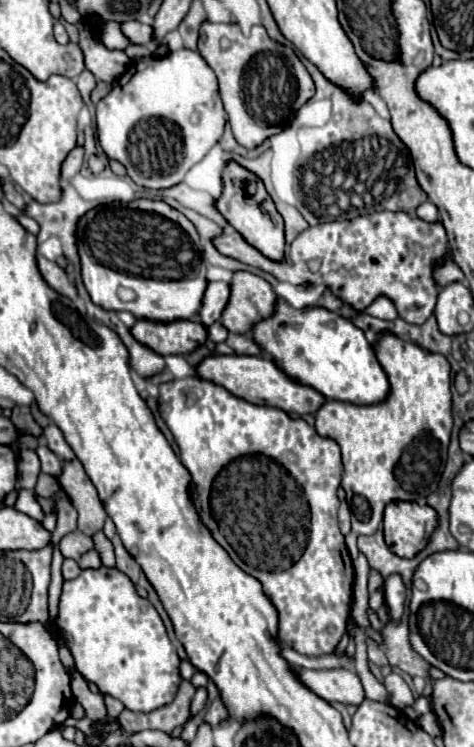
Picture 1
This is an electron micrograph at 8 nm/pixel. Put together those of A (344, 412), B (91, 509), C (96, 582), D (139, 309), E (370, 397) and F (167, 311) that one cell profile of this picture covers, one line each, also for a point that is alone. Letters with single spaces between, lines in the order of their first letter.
A
B
C
D F
E

